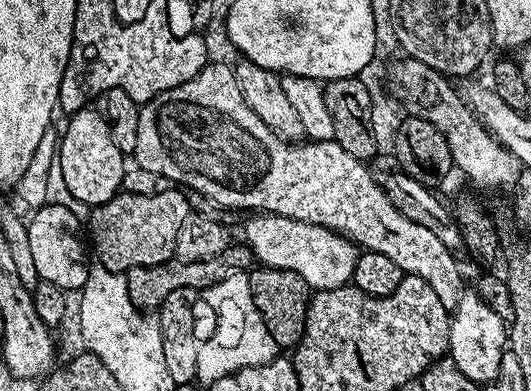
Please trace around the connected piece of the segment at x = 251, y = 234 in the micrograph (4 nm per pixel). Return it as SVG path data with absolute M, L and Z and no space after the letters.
M270 214L252 215L252 220L243 228L246 247L260 265L281 270L293 270L305 278L312 290L344 287L351 280L360 249L355 241L348 240L340 232L329 230L309 222L301 222L284 216Z

